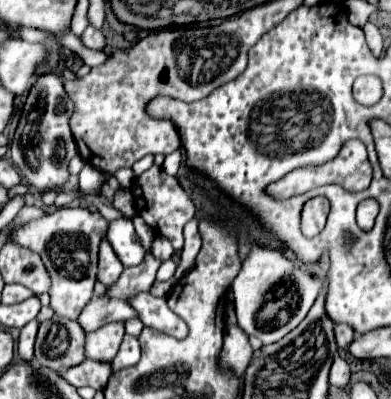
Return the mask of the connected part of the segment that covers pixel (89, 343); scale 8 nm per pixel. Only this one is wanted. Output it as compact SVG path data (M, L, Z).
M112 322L86 336L86 358L96 362L110 362L124 338L124 324Z

